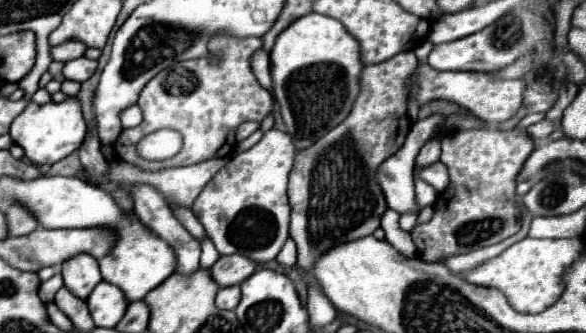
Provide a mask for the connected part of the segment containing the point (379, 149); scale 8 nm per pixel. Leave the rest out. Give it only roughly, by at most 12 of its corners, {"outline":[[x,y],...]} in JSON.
{"outline":[[412,51],[366,65],[350,115],[288,175],[298,267],[366,237],[410,131]]}

